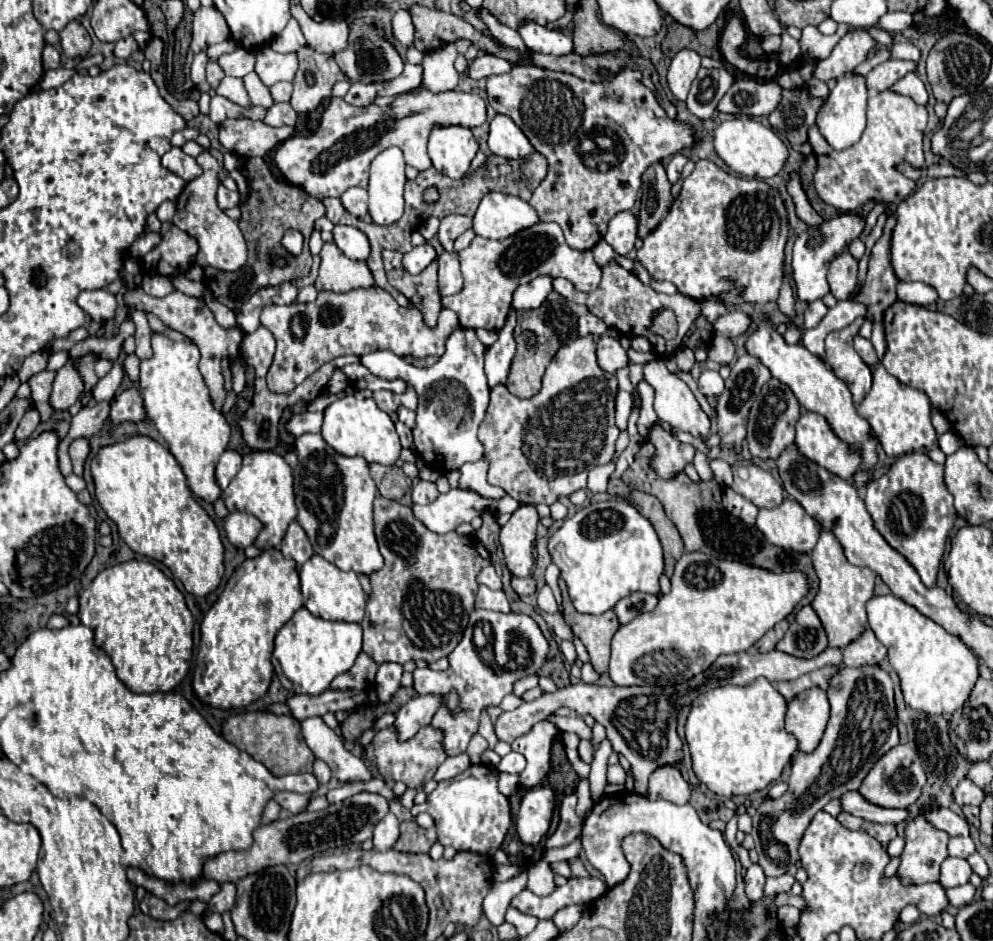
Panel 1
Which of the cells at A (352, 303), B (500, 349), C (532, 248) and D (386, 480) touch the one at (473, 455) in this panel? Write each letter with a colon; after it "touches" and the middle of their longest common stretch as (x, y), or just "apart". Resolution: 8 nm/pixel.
A: touches (386, 350)
B: touches (484, 369)
C: touches (466, 327)
D: apart

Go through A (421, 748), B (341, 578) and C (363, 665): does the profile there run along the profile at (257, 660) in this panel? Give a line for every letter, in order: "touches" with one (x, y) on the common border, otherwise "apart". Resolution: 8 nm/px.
A: apart
B: touches (300, 588)
C: apart

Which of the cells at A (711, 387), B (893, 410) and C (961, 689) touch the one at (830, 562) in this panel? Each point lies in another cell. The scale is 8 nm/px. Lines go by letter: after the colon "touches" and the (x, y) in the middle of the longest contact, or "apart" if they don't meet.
A: apart
B: apart
C: touches (866, 609)

